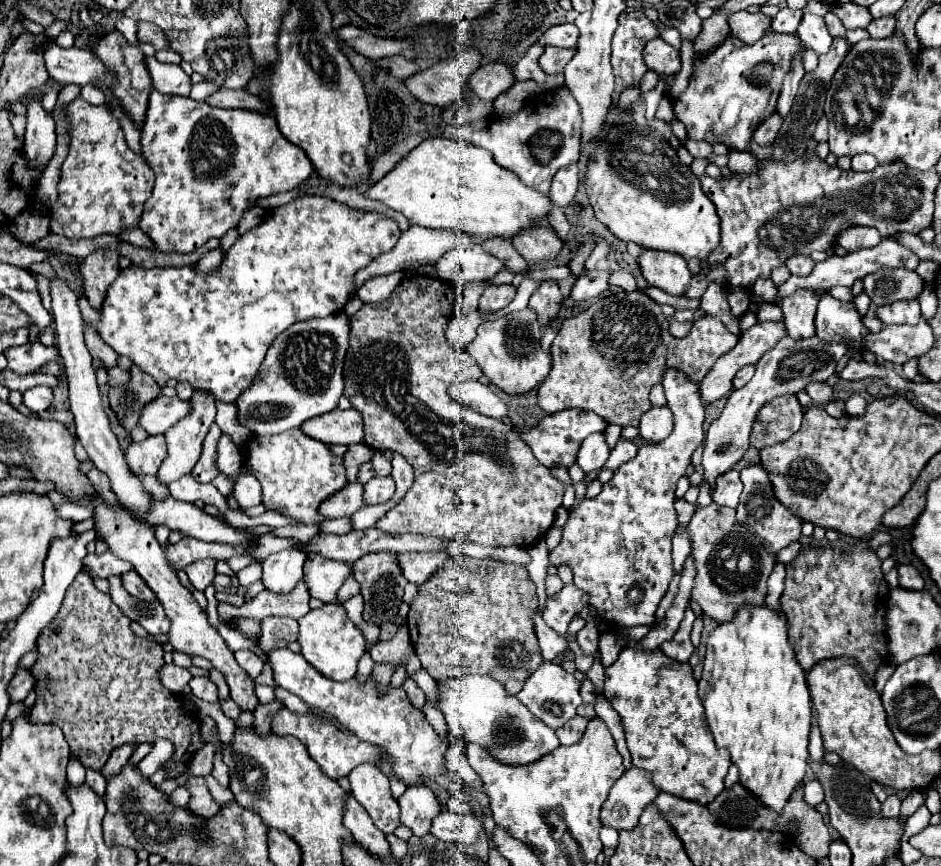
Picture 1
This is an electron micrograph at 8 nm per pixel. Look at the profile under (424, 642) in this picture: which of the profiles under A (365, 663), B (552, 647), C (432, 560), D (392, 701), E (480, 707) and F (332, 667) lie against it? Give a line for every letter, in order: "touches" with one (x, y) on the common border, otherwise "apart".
A: apart
B: touches (534, 635)
C: touches (434, 571)
D: apart
E: touches (481, 674)
F: apart

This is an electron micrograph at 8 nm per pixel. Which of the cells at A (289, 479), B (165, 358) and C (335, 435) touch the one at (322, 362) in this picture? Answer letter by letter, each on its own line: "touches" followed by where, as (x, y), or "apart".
A: touches (276, 434)
B: touches (273, 340)
C: touches (318, 414)

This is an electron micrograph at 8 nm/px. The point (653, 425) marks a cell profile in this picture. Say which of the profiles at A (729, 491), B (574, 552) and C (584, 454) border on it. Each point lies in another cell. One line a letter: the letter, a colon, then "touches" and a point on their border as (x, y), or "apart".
A: apart
B: touches (670, 430)
C: apart

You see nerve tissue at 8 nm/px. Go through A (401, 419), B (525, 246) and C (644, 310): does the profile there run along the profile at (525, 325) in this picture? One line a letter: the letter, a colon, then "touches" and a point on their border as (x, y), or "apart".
A: touches (475, 362)
B: apart
C: touches (548, 374)

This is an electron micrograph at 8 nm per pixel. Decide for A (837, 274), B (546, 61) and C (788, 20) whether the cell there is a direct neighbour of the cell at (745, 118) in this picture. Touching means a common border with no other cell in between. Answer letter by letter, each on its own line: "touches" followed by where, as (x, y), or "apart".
A: apart
B: apart
C: touches (782, 32)

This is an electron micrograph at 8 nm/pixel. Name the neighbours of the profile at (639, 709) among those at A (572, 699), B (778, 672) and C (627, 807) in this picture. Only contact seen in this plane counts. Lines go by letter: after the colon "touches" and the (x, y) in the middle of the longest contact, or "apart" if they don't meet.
A: apart
B: touches (709, 727)
C: touches (650, 775)

